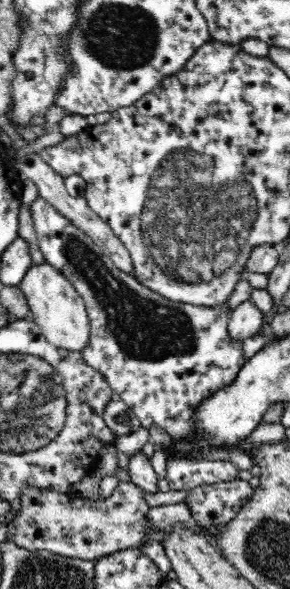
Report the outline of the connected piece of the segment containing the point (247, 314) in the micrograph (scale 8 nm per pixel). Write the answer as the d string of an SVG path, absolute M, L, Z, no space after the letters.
M246 300L236 306L229 313L227 329L232 339L242 341L248 337L254 337L262 327L263 312L250 300Z

